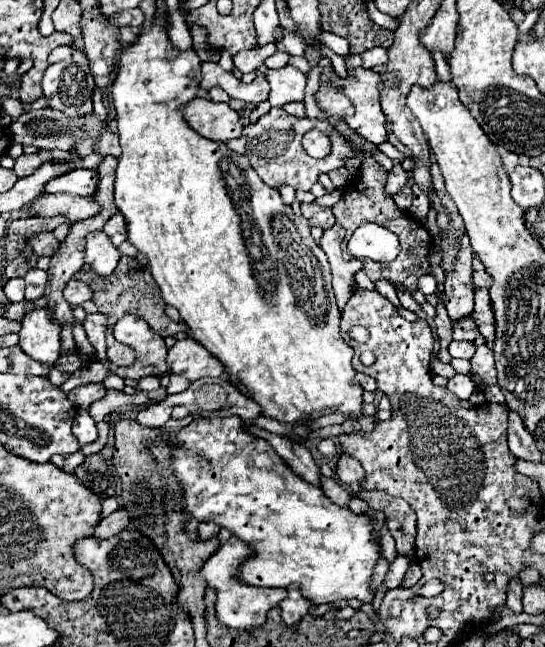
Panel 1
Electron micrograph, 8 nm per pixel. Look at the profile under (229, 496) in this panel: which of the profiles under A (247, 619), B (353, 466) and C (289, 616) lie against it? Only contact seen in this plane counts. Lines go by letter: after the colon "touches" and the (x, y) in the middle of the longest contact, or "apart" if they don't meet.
A: touches (245, 561)
B: apart
C: touches (300, 591)

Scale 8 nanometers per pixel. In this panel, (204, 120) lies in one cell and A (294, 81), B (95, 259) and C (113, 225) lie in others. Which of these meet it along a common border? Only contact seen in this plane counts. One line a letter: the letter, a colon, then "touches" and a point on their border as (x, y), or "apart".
A: apart
B: apart
C: apart

